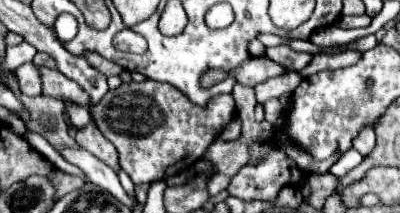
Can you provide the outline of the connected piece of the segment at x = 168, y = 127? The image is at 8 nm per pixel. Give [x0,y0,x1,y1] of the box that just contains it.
[92,79,236,185]

